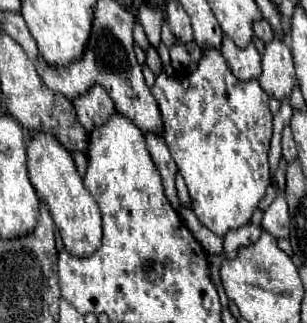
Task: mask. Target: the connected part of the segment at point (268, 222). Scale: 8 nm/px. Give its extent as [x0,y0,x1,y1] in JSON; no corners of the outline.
[261,194,289,238]

